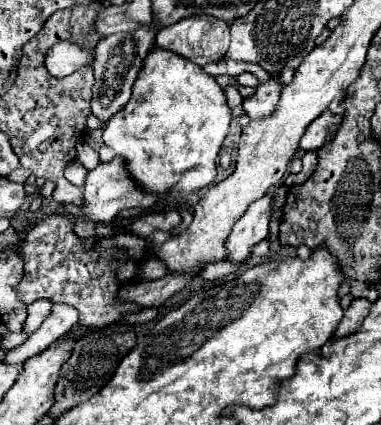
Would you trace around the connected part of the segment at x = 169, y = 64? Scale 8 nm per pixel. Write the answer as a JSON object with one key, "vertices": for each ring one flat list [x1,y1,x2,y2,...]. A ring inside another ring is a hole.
{"vertices":[[153,48,145,58,129,104,103,128,103,140,127,158,135,182,161,198,193,194,217,176,215,158,231,124,231,108,215,76,175,52]]}

